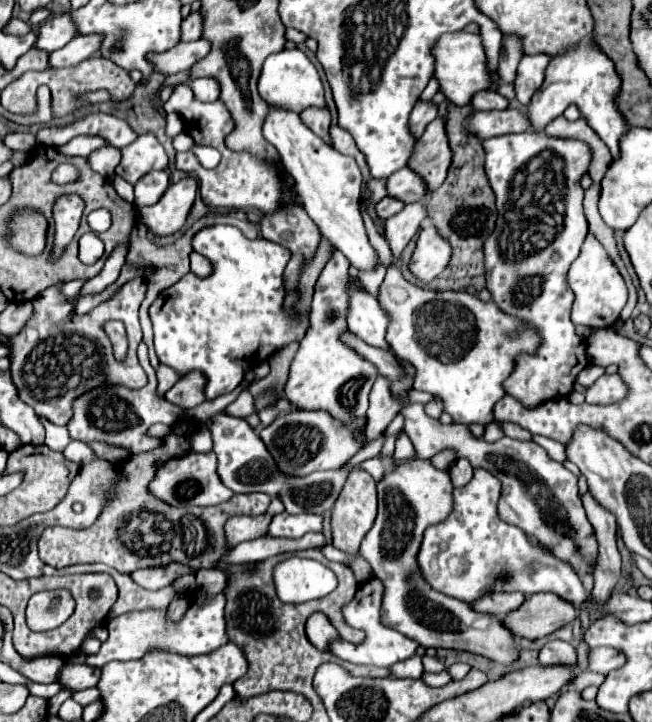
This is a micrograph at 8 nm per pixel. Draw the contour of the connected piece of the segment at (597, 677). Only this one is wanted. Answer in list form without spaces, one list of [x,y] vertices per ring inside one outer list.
[[[586,669],[586,671],[580,671],[580,673],[574,677],[574,683],[570,683],[570,687],[582,691],[582,689],[588,687],[588,685],[600,687],[600,683],[604,683],[604,681],[606,681],[606,675],[600,675],[600,673],[594,673],[594,671]]]

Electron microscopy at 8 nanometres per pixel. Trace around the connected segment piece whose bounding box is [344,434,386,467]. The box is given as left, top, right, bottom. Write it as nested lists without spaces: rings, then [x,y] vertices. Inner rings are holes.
[[[383,434],[378,439],[372,441],[372,443],[365,445],[354,457],[352,457],[352,459],[350,459],[350,461],[348,461],[348,463],[346,463],[346,465],[344,465],[344,467],[353,467],[366,459],[379,456],[385,439],[385,434]]]

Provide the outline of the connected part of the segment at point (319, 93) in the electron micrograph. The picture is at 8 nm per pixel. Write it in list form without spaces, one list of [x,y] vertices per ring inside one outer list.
[[[284,49],[266,59],[258,91],[268,103],[282,103],[282,107],[290,107],[292,111],[304,111],[308,107],[326,107],[324,87],[314,63],[300,49]]]

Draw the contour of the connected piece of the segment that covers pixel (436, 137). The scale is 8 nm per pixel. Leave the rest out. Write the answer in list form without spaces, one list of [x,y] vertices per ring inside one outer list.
[[[436,117],[418,139],[418,147],[414,147],[414,155],[408,165],[418,171],[430,183],[430,191],[434,191],[444,183],[450,163],[452,149],[448,145],[446,119]]]

